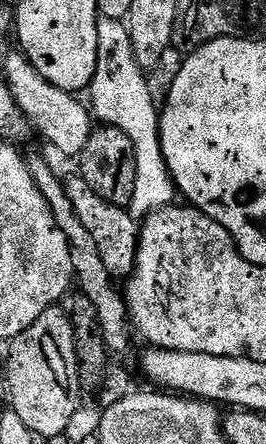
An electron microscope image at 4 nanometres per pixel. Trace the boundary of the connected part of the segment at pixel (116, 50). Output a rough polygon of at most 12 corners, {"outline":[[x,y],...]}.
{"outline":[[98,18],[90,111],[134,141],[130,210],[178,195],[127,22]]}

